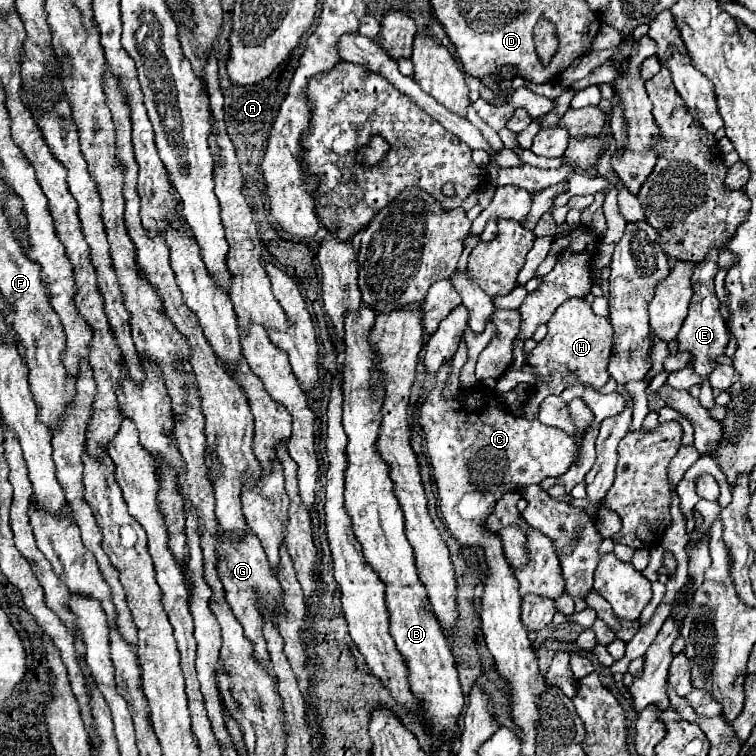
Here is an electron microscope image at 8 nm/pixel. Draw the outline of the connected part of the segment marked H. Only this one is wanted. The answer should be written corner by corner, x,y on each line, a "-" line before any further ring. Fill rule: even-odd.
570,298
568,302
564,302
564,306
560,306
560,310
556,310
556,314
552,316
552,320
548,322
548,334
542,342
538,342
538,346
528,354
528,362
530,366
534,366
534,374
548,374
552,372
556,382
536,382
534,384
534,398
530,398
526,402
524,408
524,416
526,418
536,418
538,406
540,402
550,396
550,394
560,394
566,384
560,382
562,376
566,374
566,370
576,370
578,378
594,388
600,388
608,382
610,374
608,374
608,358
612,354
612,324
608,322
606,316
596,316
590,308
590,304
586,302
586,298

